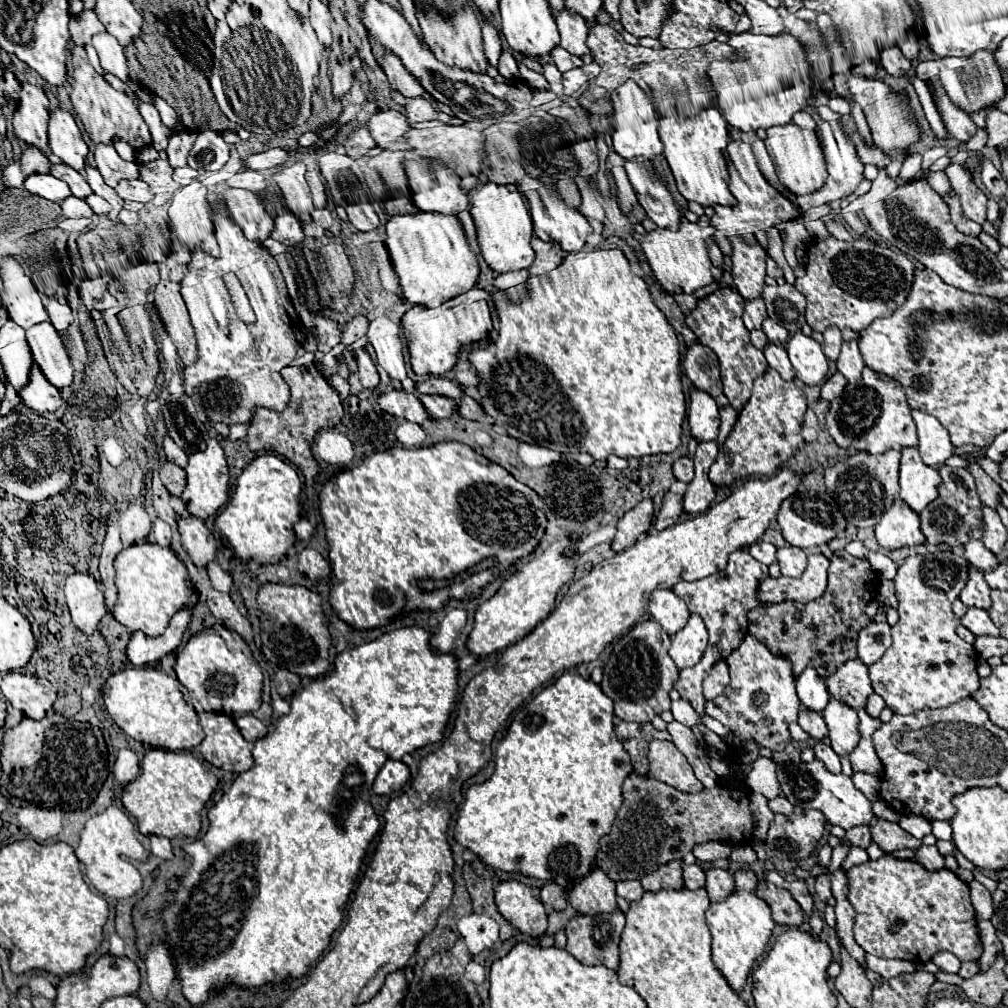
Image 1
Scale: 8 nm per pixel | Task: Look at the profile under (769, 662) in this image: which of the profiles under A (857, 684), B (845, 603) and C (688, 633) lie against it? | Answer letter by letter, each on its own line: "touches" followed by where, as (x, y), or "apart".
A: apart
B: touches (774, 651)
C: apart

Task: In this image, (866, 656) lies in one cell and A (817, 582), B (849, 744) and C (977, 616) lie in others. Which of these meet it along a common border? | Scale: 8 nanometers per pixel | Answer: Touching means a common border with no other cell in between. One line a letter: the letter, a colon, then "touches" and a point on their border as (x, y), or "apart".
A: apart
B: apart
C: apart

